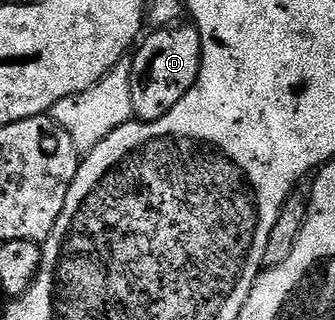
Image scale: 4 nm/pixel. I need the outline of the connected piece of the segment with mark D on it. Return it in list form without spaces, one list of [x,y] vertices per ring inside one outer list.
[[[177,23],[170,29],[149,32],[149,37],[145,36],[131,54],[130,103],[133,118],[137,121],[162,119],[162,115],[166,115],[166,111],[170,111],[178,99],[185,97],[198,79],[200,33],[191,24],[184,24]]]

